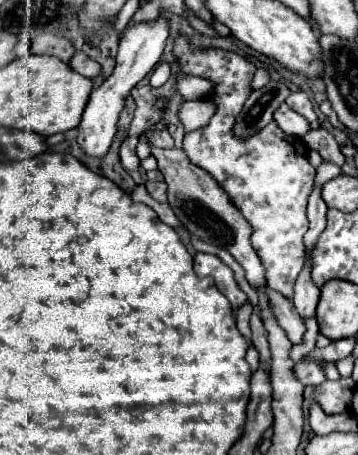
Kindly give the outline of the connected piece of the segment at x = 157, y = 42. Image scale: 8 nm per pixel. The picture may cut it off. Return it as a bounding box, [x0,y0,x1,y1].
[78,17,168,157]

